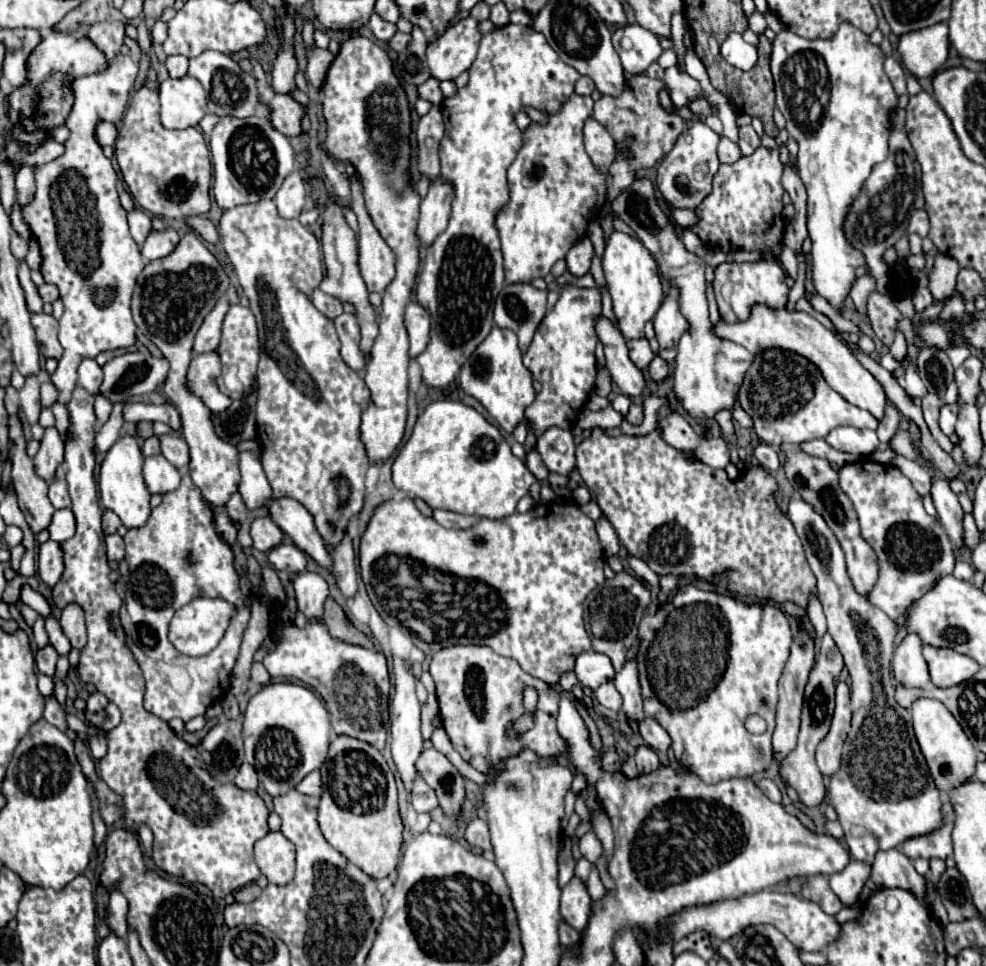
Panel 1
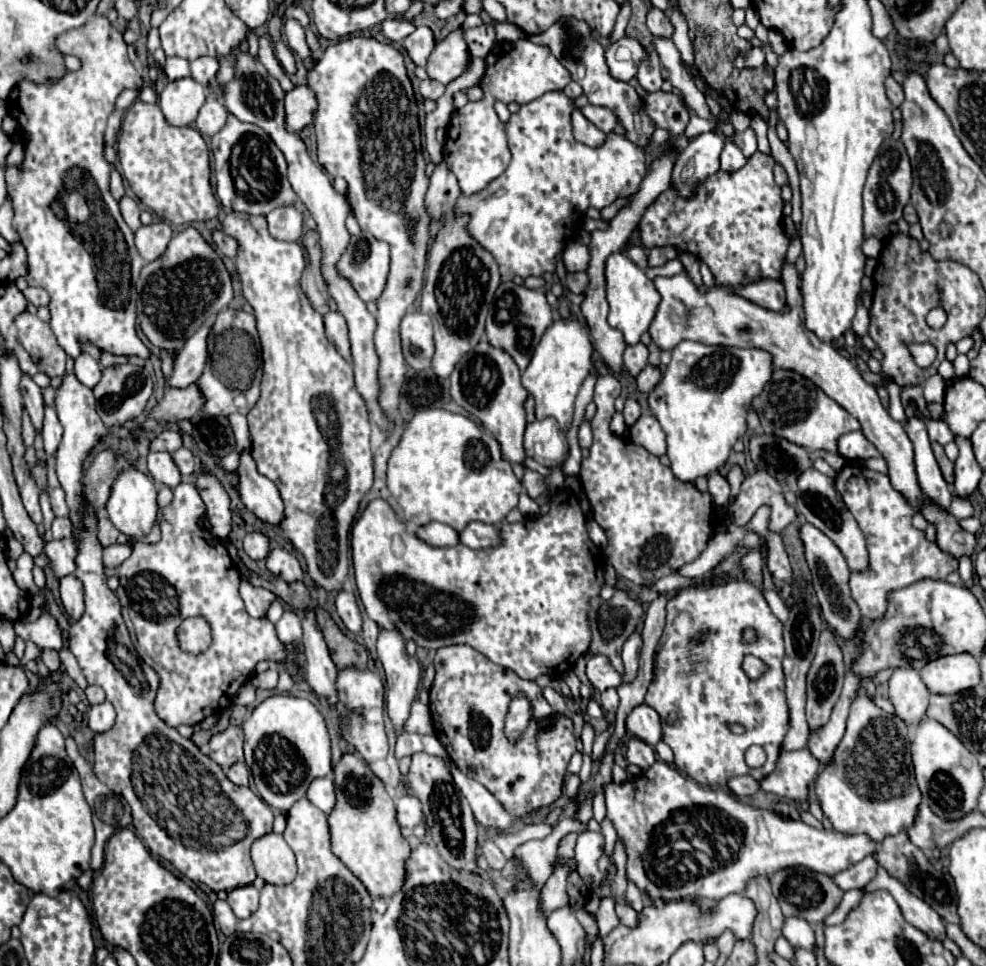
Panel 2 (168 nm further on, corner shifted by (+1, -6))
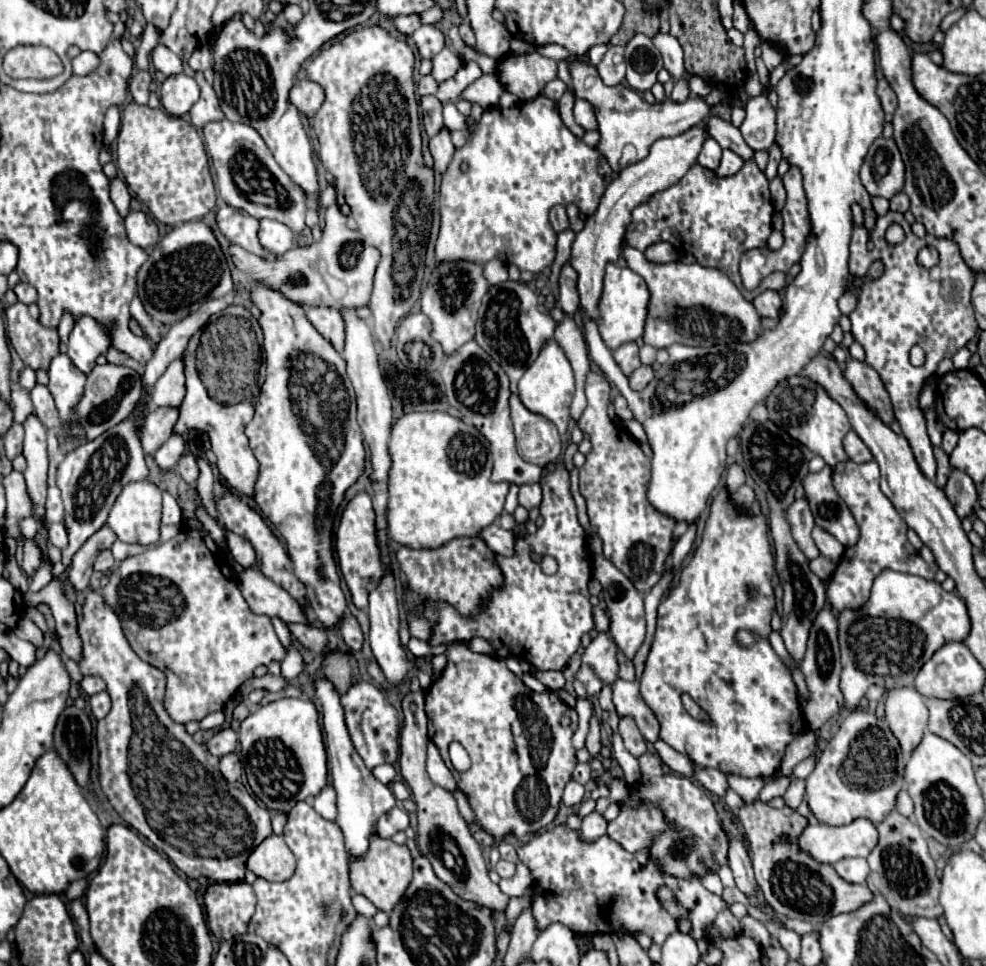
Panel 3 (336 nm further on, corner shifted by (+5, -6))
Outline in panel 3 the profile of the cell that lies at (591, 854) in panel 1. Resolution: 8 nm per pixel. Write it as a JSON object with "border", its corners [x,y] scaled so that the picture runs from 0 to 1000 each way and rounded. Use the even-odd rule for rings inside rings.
{"border":[[[600,840],[598,844],[594,844],[590,848],[590,856],[588,856],[590,869],[604,871],[606,866],[611,866],[615,862],[615,856],[617,856],[617,850],[613,848],[613,844],[606,840]]]}

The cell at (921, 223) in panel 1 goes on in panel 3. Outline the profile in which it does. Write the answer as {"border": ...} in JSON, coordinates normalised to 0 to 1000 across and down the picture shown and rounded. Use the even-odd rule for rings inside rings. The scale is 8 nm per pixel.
{"border":[[[909,200],[905,206],[903,206],[903,216],[905,218],[911,218],[911,220],[919,220],[923,214],[923,206],[919,204],[919,200]]]}

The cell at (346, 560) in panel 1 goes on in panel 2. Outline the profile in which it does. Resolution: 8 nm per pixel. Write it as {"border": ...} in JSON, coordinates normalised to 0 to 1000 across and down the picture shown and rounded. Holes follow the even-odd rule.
{"border":[[[345,610],[341,616],[341,633],[345,637],[345,641],[349,643],[349,647],[357,653],[363,655],[367,649],[367,641],[365,641],[365,630],[361,624],[361,618],[357,612],[353,610]]]}

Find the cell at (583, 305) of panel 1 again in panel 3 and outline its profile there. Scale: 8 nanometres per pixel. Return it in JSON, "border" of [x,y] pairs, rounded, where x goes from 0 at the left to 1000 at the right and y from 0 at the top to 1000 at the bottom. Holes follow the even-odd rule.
{"border":[[[560,351],[552,357],[546,372],[535,380],[535,384],[525,394],[525,411],[535,425],[558,434],[566,442],[568,450],[572,450],[578,440],[580,409],[582,409],[582,386],[580,386],[578,374],[574,372],[568,357]]]}

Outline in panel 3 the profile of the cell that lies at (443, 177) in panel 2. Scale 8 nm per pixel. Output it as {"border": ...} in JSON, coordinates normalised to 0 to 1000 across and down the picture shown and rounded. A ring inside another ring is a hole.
{"border":[[[448,131],[438,144],[436,144],[436,156],[440,160],[440,175],[442,177],[452,177],[458,160],[460,160],[460,150],[456,144],[456,136]]]}

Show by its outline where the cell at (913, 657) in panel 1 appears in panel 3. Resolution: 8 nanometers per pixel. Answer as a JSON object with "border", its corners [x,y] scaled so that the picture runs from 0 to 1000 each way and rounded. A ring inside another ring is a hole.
{"border":[[[909,711],[899,722],[899,746],[917,780],[931,773],[941,748],[937,722],[927,711]]]}

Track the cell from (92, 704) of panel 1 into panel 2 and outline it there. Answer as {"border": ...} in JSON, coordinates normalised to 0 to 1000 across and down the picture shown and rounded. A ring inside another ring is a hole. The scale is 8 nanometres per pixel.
{"border":[[[91,709],[85,717],[87,717],[87,724],[89,724],[91,730],[101,730],[108,724],[105,722],[105,715],[101,711],[97,711],[97,709]]]}

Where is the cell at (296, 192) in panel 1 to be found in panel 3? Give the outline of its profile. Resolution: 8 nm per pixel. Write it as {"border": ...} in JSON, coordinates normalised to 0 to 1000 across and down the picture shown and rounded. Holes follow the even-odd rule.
{"border":[[[276,227],[264,229],[262,247],[264,247],[264,254],[276,264],[286,264],[298,254],[298,241],[290,233]]]}

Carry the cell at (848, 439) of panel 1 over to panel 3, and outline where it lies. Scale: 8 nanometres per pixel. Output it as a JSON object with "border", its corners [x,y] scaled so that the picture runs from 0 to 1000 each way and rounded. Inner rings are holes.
{"border":[[[862,446],[862,448],[856,452],[856,467],[858,467],[858,471],[860,471],[866,479],[884,477],[882,465],[876,461],[876,457],[874,457],[866,446]]]}

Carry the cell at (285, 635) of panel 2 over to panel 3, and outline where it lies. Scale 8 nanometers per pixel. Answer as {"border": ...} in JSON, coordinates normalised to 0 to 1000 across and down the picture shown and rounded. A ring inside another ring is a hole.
{"border":[[[296,670],[296,672],[292,674],[292,678],[288,680],[288,684],[286,684],[286,701],[294,705],[294,703],[302,701],[302,699],[306,697],[306,693],[308,693],[306,680],[304,680],[304,676],[300,674],[300,670]]]}

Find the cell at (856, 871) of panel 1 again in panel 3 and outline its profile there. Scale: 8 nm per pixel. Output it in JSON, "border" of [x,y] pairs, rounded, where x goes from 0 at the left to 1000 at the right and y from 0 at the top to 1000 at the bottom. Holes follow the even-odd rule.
{"border":[[[860,887],[860,889],[848,891],[846,900],[860,914],[876,914],[882,904],[878,889],[872,889],[872,887]]]}

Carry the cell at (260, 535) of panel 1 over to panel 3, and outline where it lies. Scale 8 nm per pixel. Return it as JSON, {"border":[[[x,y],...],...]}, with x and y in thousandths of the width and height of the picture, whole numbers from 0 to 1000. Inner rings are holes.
{"border":[[[231,552],[229,558],[231,558],[231,570],[239,583],[243,583],[245,587],[260,585],[260,572],[258,572],[254,560],[249,560],[247,556],[243,556],[239,552]]]}

